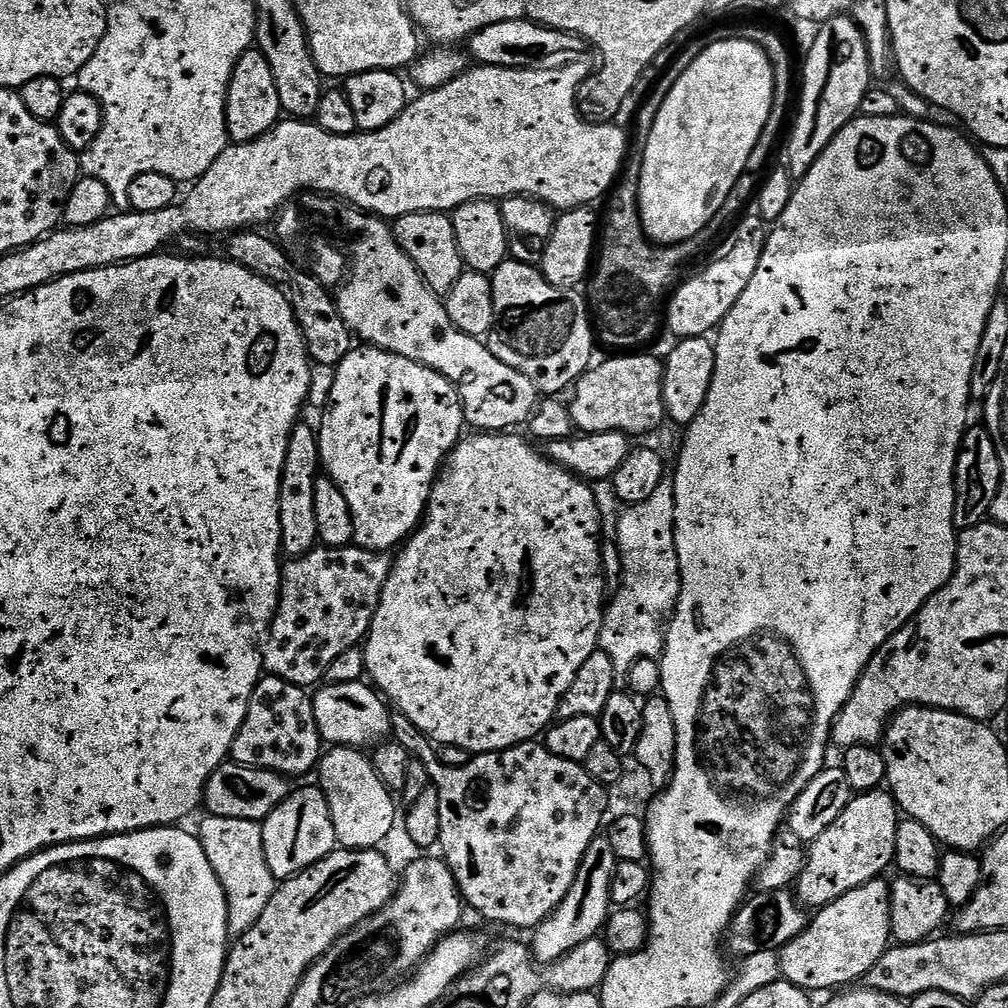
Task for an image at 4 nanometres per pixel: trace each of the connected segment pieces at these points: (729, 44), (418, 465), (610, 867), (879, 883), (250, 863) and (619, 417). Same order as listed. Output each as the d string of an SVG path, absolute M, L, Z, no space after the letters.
M739 38L716 40L713 44L709 43L703 48L698 54L698 58L694 58L694 62L690 62L690 66L686 66L686 70L676 79L674 86L666 94L654 122L649 127L648 141L644 144L642 178L640 179L640 221L652 243L681 244L692 240L700 234L703 228L708 226L708 223L719 217L726 198L730 198L730 190L734 190L738 178L749 171L748 164L753 163L752 151L754 146L758 146L758 138L762 138L762 130L766 130L766 122L772 113L772 103L775 97L776 72L772 68L770 58L757 44L749 40Z
M353 347L335 370L334 390L323 413L324 421L318 424L320 462L338 490L346 494L346 502L350 502L355 547L388 552L403 545L423 519L441 467L465 431L464 407L454 385L440 372L381 348Z
M607 838L593 840L578 866L574 886L562 898L562 902L531 933L530 947L533 957L541 965L551 966L562 959L570 950L582 946L582 942L597 939L603 933L608 922L610 909L613 907L610 898L610 878L616 869L616 855Z
M881 878L866 882L858 886L858 890L850 890L850 894L819 909L811 917L804 932L798 934L798 938L790 941L780 952L781 977L794 986L804 988L810 994L824 992L827 988L840 990L863 981L864 975L890 947L891 896L892 889L889 881Z
M205 815L200 824L198 835L202 850L206 850L206 858L210 858L210 866L214 866L214 874L218 874L218 882L222 882L222 890L228 903L228 935L239 938L262 918L262 910L270 906L270 898L276 893L278 881L266 862L266 850L262 842L262 827L255 820L246 818L218 818Z
M616 354L613 360L604 360L600 365L589 367L588 371L576 381L571 389L568 409L572 415L572 426L577 433L622 432L629 438L640 436L643 432L652 432L660 423L665 423L662 382L664 365L661 357L636 356L640 354Z

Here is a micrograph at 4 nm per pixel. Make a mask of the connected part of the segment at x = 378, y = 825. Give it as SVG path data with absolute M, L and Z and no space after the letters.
M332 746L321 755L318 765L318 773L320 772L320 781L318 787L324 793L324 797L328 800L330 806L330 818L334 822L334 830L336 831L336 842L340 848L374 848L379 849L380 843L387 838L392 832L392 827L397 827L398 812L396 816L396 804L393 793L388 791L388 787L382 782L382 778L378 778L378 774L374 770L371 759L361 749L358 748L342 748Z

